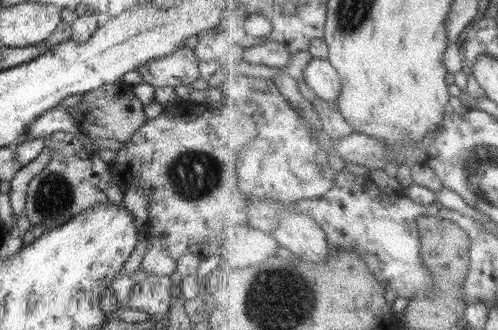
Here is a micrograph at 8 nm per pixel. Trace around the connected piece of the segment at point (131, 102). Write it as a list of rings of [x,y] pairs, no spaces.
[[[120,79],[117,82],[85,92],[82,100],[74,107],[70,107],[78,129],[89,137],[115,139],[120,143],[126,143],[147,120],[144,114],[144,105],[135,96],[134,89],[135,85]]]

